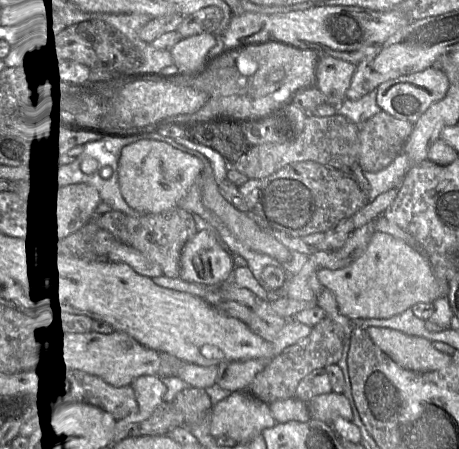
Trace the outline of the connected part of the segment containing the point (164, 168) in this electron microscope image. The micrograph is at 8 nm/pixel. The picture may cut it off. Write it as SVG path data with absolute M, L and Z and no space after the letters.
M141 140L126 146L118 165L121 193L130 207L142 214L159 214L175 207L201 175L204 163L158 140Z

